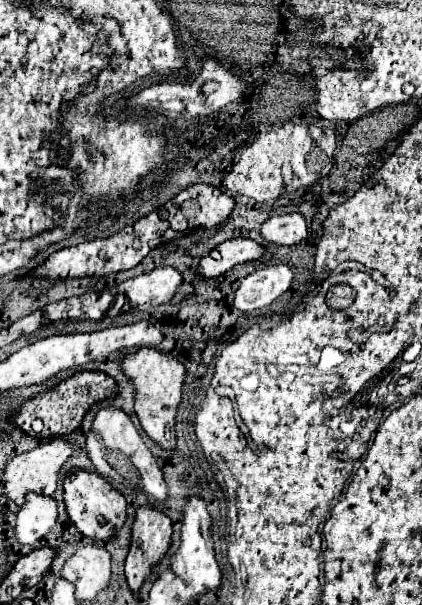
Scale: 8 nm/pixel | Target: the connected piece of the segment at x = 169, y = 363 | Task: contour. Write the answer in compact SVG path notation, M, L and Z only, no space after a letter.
M143 347L127 357L121 359L119 369L135 387L135 415L141 421L143 431L163 449L173 451L177 437L175 437L175 413L181 401L181 389L185 379L185 367L173 355L163 353L153 347Z

